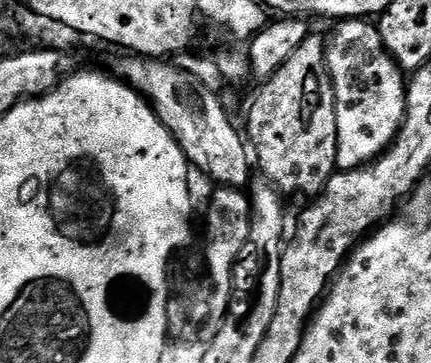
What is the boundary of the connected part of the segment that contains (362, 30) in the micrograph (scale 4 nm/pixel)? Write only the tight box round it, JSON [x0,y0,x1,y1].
[325,18,408,170]

